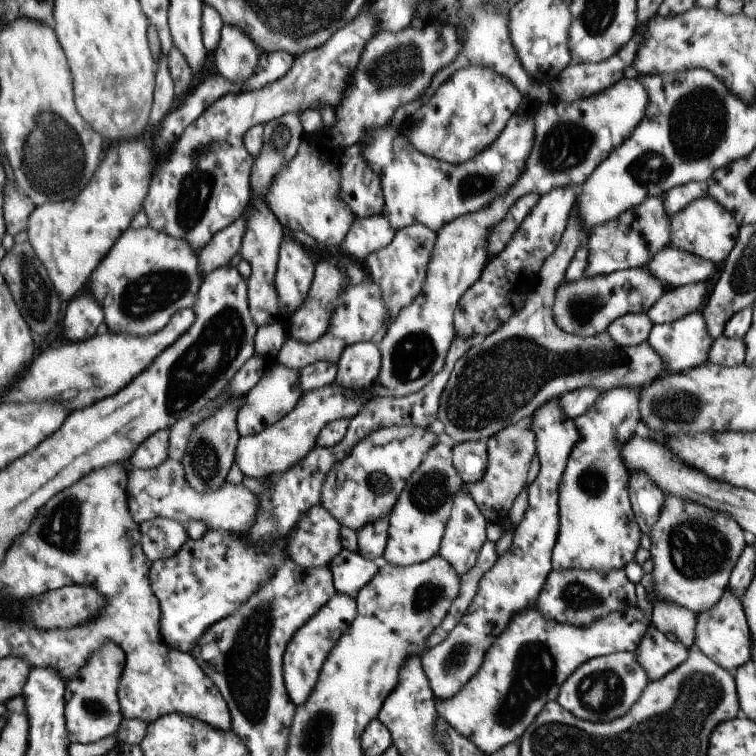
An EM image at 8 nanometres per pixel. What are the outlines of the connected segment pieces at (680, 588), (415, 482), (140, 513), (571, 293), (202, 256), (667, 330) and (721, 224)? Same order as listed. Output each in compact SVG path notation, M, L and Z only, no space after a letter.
M664 494L659 518L648 536L653 567L647 602L673 602L695 615L713 608L728 589L729 573L745 548L743 531L728 514L713 513L695 502Z
M438 442L425 452L417 470L407 478L401 494L388 514L387 540L380 563L391 566L411 566L438 554L440 540L449 520L453 496L465 489L451 460L452 447Z
M165 459L161 464L147 469L133 469L127 473L125 485L127 508L133 522L140 525L155 517L165 517L186 525L189 522L205 522L208 530L219 530L241 534L247 532L253 524L258 511L258 497L242 484L221 484L217 490L197 492L193 490L184 477L180 462Z
M633 267L613 271L605 276L582 276L575 282L562 282L555 291L551 305L555 326L563 332L580 337L602 333L612 320L629 313L646 313L647 309L664 293L665 284L655 280L647 268Z
M245 211L229 226L213 233L213 238L196 254L199 272L202 275L229 265L231 256L239 252L243 230L245 230Z
M696 311L670 323L651 326L646 341L653 352L663 360L665 373L670 374L685 372L685 370L691 370L693 366L699 366L699 364L707 362L707 352L709 352L711 344L710 338L707 336L707 330L705 330L705 320L703 320L701 312Z
M698 198L683 210L669 217L669 243L671 247L705 258L720 266L727 258L738 237L738 226L733 217L713 198Z

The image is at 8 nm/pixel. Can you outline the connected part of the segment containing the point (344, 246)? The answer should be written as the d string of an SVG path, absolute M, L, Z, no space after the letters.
M381 214L365 218L354 217L348 233L339 247L354 261L361 264L375 250L385 248L395 231Z

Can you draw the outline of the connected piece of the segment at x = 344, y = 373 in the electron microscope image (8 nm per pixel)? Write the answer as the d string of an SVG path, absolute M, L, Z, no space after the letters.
M361 341L346 346L336 362L333 384L353 392L369 390L379 376L380 354L376 344Z

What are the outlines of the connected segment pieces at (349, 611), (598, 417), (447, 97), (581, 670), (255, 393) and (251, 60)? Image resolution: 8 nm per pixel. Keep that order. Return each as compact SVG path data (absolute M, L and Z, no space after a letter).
M335 593L287 642L282 658L282 677L287 696L295 706L305 704L321 667L337 639L349 628L356 615L356 602L347 594Z
M623 387L602 391L585 414L573 419L577 440L559 482L558 530L551 550L551 570L619 570L639 548L642 533L629 504L629 472L620 455L621 446L641 428L639 392Z
M465 65L442 75L442 83L415 112L403 118L399 133L415 150L451 164L465 162L491 146L514 110L521 94L507 78L482 66Z
M616 652L583 662L561 683L557 704L575 718L591 722L607 722L627 714L633 702L648 683L645 672L632 652Z
M274 363L272 369L264 366L259 380L251 390L247 391L247 394L243 395L241 404L237 408L235 424L240 437L261 432L265 427L281 420L295 406L302 394L297 384L297 374L298 371L289 370L277 363Z
M223 24L213 54L216 74L242 83L253 76L260 50L243 28Z

